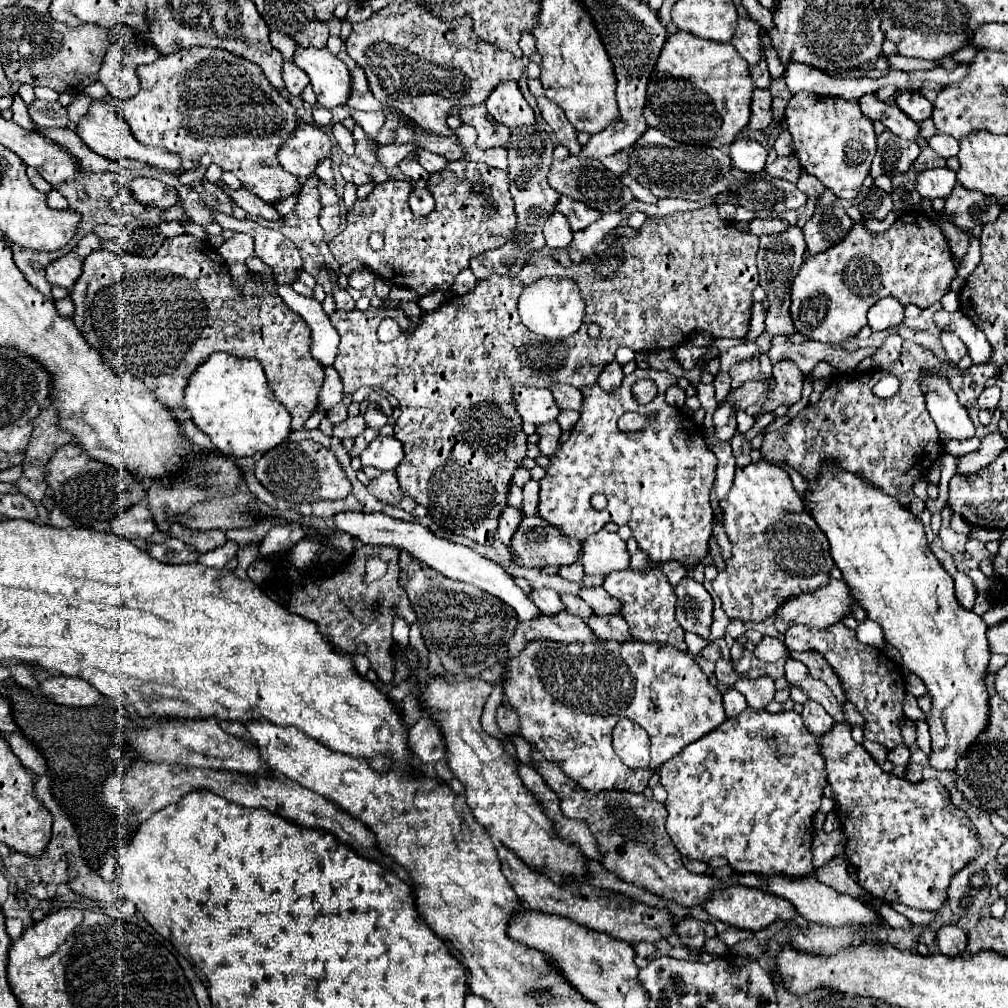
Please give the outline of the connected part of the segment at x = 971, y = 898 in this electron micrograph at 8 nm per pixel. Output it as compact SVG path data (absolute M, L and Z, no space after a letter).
M966 864L958 874L952 876L948 888L948 904L956 916L966 916L976 902L978 892L990 894L990 878L982 868Z

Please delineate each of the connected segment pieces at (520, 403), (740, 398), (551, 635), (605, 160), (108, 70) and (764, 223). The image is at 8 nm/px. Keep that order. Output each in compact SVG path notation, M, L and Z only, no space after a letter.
M524 386L516 388L514 402L522 420L534 426L552 422L560 414L560 408L552 396L552 390L548 388L524 388Z
M750 380L750 382L744 382L740 388L730 390L730 394L726 396L726 400L734 402L738 406L738 410L746 410L748 406L756 404L756 400L760 398L760 394L766 394L766 390L768 390L766 382L762 382L762 380Z
M560 612L554 618L542 616L540 620L534 620L530 624L526 622L518 624L518 632L514 632L514 636L510 638L504 660L518 656L532 640L556 640L572 644L572 642L594 642L598 640L598 636L590 630L590 626L582 618L570 612Z
M621 151L618 155L610 155L600 158L600 161L608 168L610 172L614 174L622 174L622 172L628 172L628 158L626 158L626 152Z
M142 38L116 42L104 56L98 80L114 98L132 98L140 90L140 76L136 74L136 66L152 63L159 55L154 46Z
M754 218L750 220L748 224L748 232L754 234L754 236L764 236L764 234L778 234L778 232L784 232L790 224L786 220L760 220L760 218Z

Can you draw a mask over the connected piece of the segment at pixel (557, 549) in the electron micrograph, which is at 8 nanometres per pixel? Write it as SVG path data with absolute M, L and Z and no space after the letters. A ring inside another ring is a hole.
M524 516L510 544L516 564L522 566L562 566L574 564L580 558L582 542L558 532L540 516Z

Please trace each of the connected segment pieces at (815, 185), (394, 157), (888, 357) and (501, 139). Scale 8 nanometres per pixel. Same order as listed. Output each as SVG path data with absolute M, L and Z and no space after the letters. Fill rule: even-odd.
M802 172L800 174L800 180L798 180L798 188L806 194L806 196L814 196L814 198L820 198L824 192L826 192L826 186L812 174L808 172Z
M390 144L390 146L380 146L378 148L378 160L384 168L398 168L402 158L406 154L416 150L416 146L400 146L400 144Z
M890 334L886 342L876 350L872 360L878 368L886 370L890 364L894 364L900 358L900 352L902 352L902 338L898 334Z
M484 104L464 106L460 110L460 120L478 132L478 138L476 138L478 148L504 146L510 136L510 130L504 124L496 122Z

